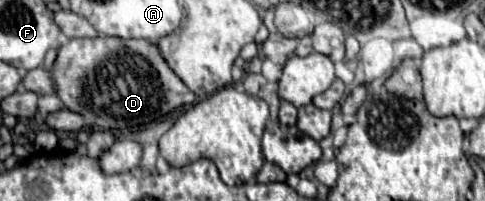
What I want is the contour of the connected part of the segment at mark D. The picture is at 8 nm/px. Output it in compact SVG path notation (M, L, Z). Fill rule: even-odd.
M71 39L59 47L55 59L55 83L57 95L67 109L81 113L89 125L101 129L147 125L153 119L195 101L195 93L169 69L157 47L143 39Z

